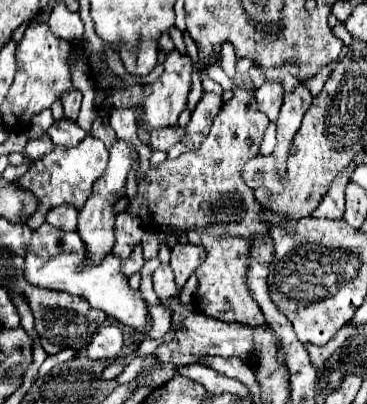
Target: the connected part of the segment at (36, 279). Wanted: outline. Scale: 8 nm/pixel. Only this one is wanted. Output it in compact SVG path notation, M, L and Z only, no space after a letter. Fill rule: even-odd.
M42 224L28 244L24 246L24 278L40 288L60 290L74 296L84 296L92 308L106 312L110 318L116 318L120 324L130 326L132 330L148 330L150 328L150 314L148 306L140 296L140 290L128 288L128 278L120 276L120 260L108 254L100 268L88 268L84 264L84 244L76 232L60 232L50 224Z

